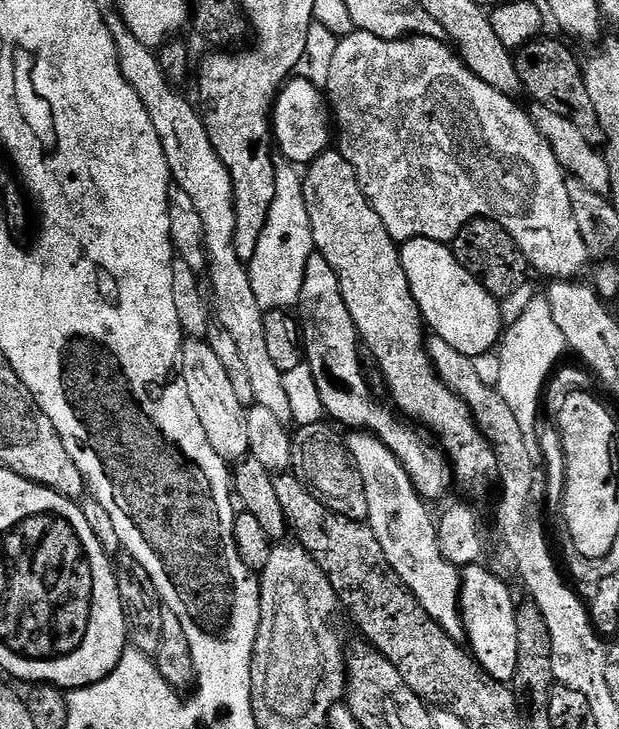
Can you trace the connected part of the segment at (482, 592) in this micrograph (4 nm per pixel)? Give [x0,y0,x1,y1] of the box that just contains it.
[460,566,518,682]

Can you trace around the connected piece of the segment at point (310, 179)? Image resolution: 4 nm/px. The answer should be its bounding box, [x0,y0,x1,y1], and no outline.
[302,150,497,496]

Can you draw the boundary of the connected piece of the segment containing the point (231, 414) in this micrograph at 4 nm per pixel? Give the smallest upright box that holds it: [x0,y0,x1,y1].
[180,339,250,462]

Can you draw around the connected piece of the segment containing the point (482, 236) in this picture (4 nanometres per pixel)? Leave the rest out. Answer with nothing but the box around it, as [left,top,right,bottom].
[450,220,530,297]

